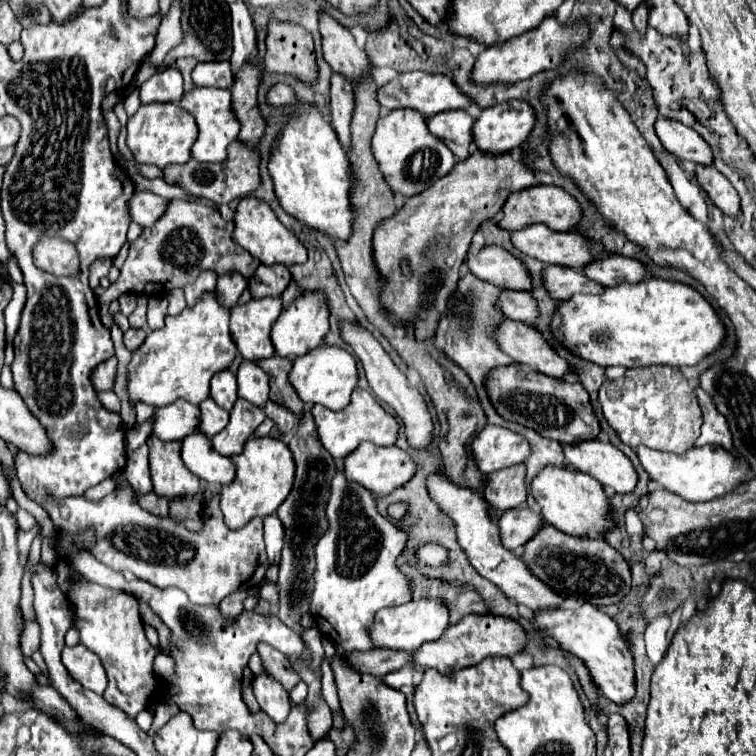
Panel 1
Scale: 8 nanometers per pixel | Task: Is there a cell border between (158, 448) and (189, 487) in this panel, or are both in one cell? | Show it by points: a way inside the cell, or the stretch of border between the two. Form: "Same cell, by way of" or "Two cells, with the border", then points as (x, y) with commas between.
Same cell, by way of (177, 465)

